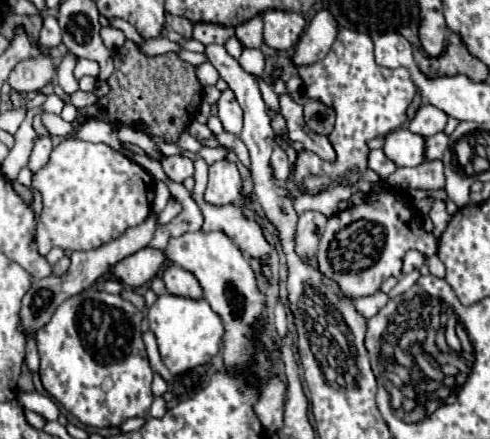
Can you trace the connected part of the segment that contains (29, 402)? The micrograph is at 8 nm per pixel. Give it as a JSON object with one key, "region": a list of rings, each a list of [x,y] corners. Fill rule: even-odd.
{"region":[[[36,391],[34,393],[18,393],[18,401],[26,409],[42,415],[46,421],[54,421],[54,418],[60,415],[60,410],[54,405],[54,401],[50,397],[46,397],[46,395],[36,393]]]}

